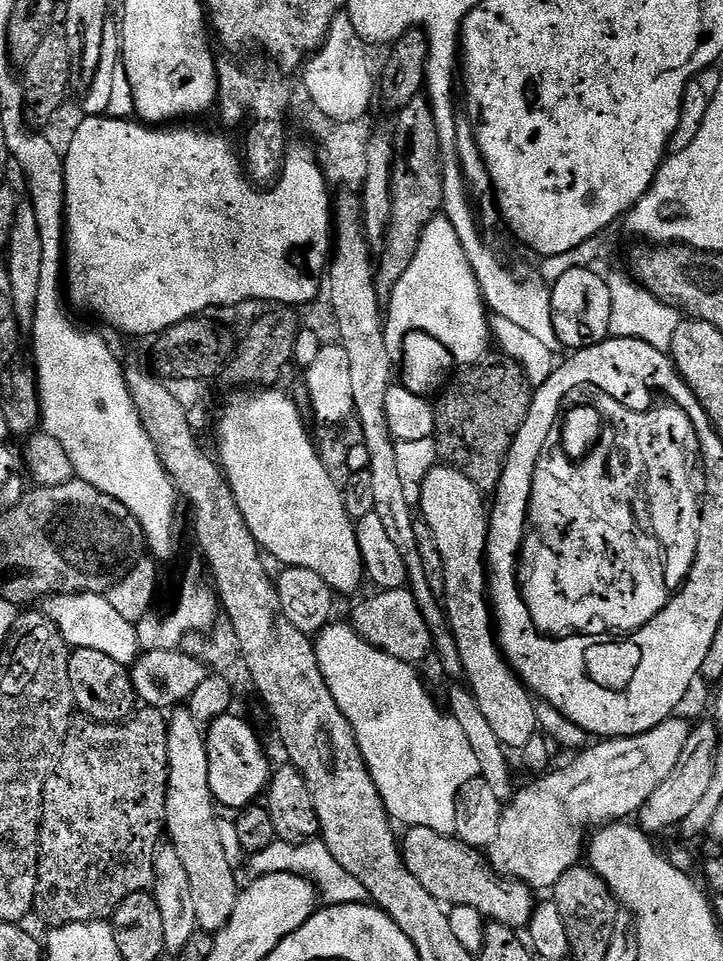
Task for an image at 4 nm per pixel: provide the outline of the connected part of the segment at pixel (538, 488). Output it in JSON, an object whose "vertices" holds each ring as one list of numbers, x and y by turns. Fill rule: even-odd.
{"vertices":[[558,426,543,437,537,449,529,528,522,549,520,583,530,618,534,618,534,626,539,632,553,638,582,633,604,636,608,630,614,634,634,632,660,613,677,588,666,584,668,574,657,566,655,544,634,529,624,506,610,506,610,502,604,504,606,496,600,482,578,488,566,478,568,468,552,442,554,434,558,434]]}

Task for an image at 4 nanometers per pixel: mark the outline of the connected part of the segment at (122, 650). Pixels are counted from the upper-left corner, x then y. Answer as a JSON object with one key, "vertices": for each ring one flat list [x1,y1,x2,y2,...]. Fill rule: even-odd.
{"vertices":[[84,592,81,596,49,596,43,601,42,611,50,618,50,622,54,622,54,626,58,626,69,649,98,650,125,666,135,664,136,657,141,655,135,624,122,618,122,614,110,606,107,595]]}

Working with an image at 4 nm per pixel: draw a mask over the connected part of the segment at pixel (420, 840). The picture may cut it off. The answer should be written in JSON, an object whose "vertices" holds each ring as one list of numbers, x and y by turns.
{"vertices":[[426,826,408,828,402,836,404,865,414,878,434,899,445,906,474,906,493,924,505,924,508,928,527,929,532,921,532,911,538,900,533,889,498,874,488,863,485,853,478,848,467,848,455,835,443,836,438,830,426,830]]}

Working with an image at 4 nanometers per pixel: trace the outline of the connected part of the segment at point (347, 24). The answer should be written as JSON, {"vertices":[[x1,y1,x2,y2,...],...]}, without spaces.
{"vertices":[[347,11,338,13,327,38,315,53,314,61,307,59,302,68,302,83,307,86,316,107,336,124,350,123,363,119,368,113,376,90,374,74,370,72,368,48,354,28]]}

